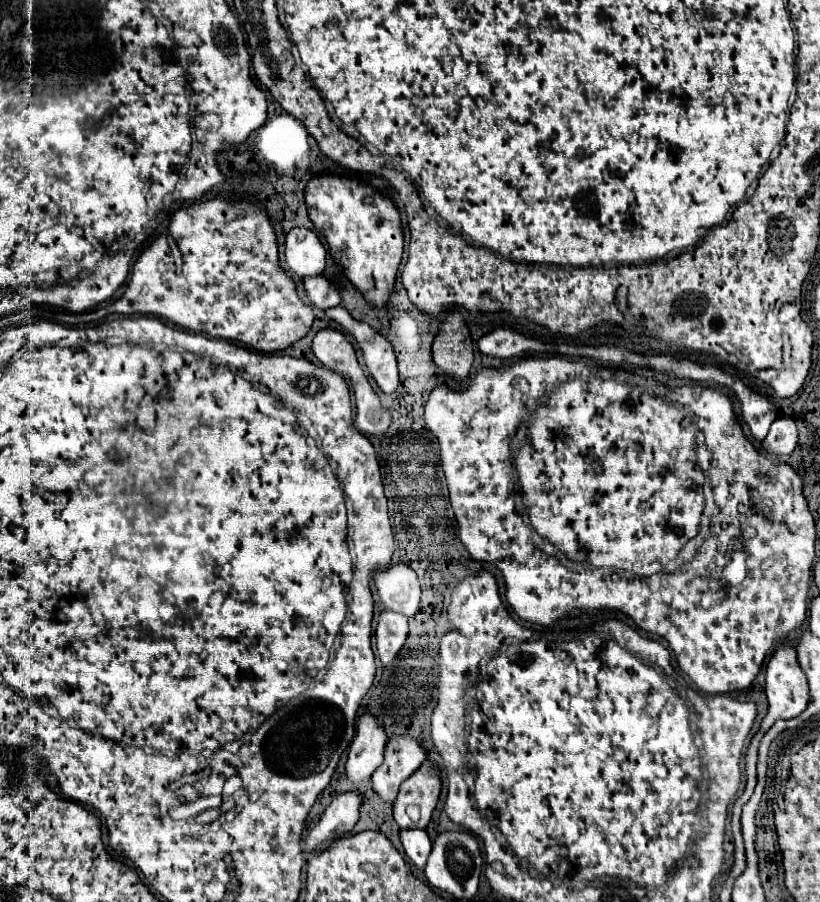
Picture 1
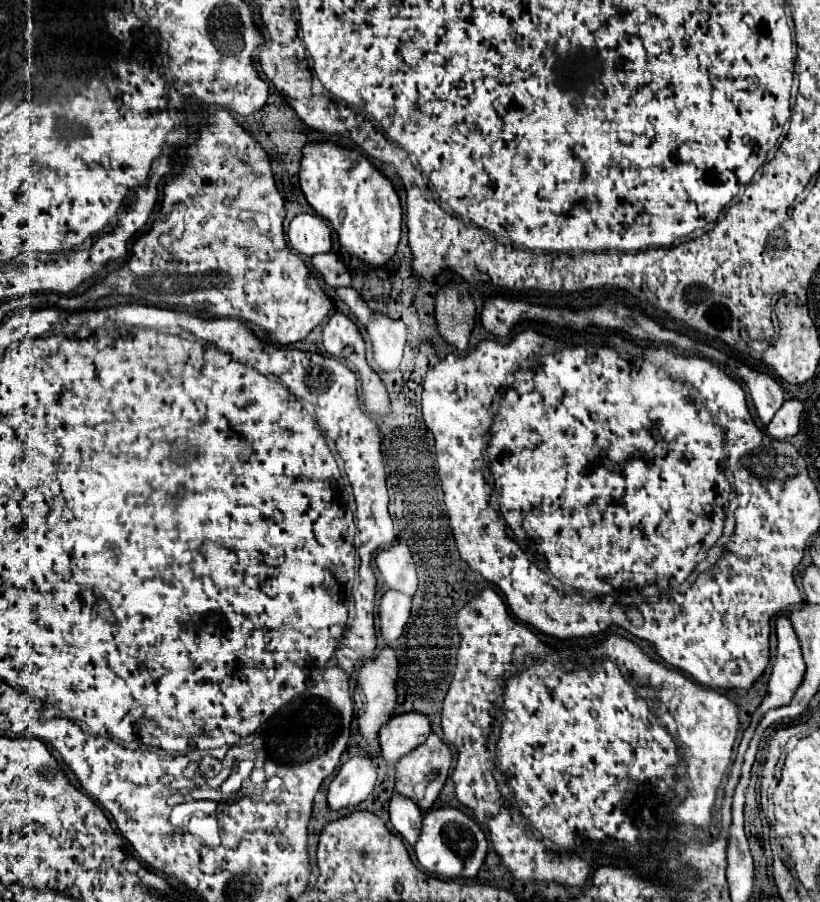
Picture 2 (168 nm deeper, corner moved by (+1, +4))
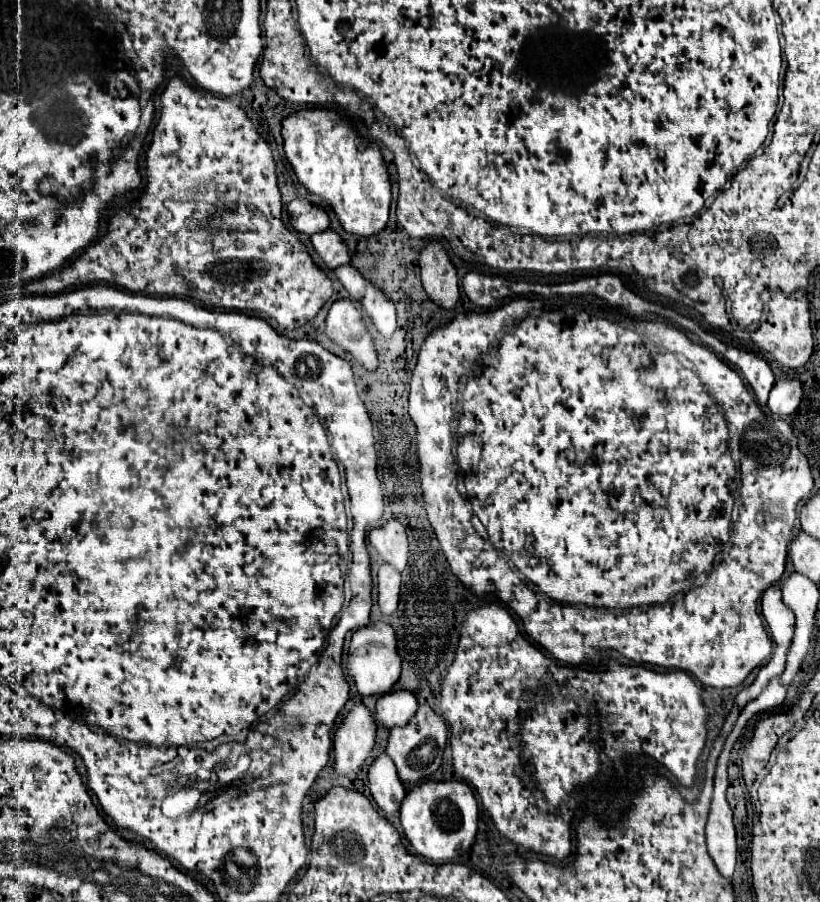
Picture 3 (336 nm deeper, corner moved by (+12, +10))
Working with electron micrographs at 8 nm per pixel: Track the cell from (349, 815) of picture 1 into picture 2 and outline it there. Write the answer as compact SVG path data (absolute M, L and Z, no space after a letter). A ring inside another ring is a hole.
M353 756L349 762L341 766L339 774L329 784L327 792L329 808L341 810L361 804L373 792L375 778L377 772L369 756Z

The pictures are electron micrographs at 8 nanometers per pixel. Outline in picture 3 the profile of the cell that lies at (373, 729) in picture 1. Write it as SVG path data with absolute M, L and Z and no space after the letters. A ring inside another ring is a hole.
M386 622L364 626L352 634L348 650L348 674L354 678L356 688L362 696L382 696L392 690L400 676L402 660L396 652L396 632Z

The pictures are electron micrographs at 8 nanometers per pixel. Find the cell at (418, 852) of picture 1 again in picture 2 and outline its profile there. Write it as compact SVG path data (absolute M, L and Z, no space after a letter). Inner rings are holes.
M393 794L391 804L389 804L389 816L391 816L391 824L397 830L397 834L405 842L415 846L415 840L419 840L419 830L423 822L423 814L417 808L417 804L409 798Z

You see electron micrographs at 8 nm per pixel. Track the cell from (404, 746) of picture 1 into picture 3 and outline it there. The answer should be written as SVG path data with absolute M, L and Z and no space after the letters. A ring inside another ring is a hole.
M392 690L378 698L376 702L376 722L380 726L404 726L414 716L418 708L416 696L408 690Z

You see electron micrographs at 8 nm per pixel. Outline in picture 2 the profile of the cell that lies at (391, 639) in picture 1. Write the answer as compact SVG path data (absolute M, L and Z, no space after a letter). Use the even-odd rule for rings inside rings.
M387 590L383 594L379 604L379 628L381 638L385 642L395 642L403 634L403 628L409 620L409 612L411 612L409 596L395 590Z

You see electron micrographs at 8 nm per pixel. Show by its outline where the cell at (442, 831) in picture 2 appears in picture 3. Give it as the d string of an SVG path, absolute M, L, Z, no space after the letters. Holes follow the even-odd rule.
M424 780L406 792L400 808L400 822L418 856L436 864L458 860L460 854L472 846L478 830L474 792L462 780Z

